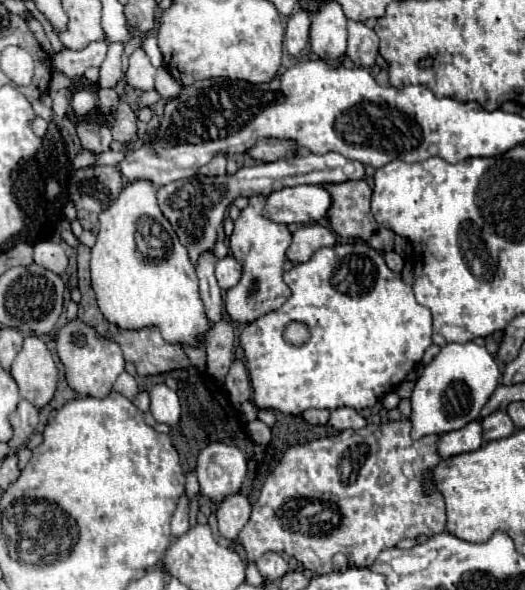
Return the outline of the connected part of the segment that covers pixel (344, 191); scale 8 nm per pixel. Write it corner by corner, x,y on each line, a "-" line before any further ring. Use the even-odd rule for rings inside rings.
349,180
343,182
339,186
327,186
327,190
331,190
331,196
335,198
333,206
331,206
331,214
329,214
329,222
331,228
343,236
343,238
359,238
363,242
367,242
371,248
379,250
379,252
391,252
393,250
393,238
395,234
383,226
379,226
371,214
369,202
371,202
371,188
365,180

